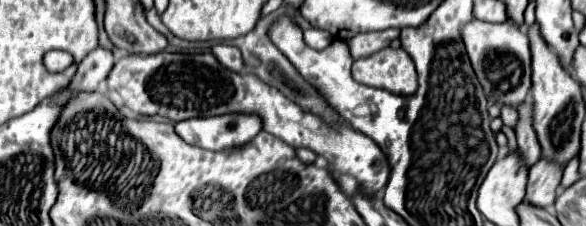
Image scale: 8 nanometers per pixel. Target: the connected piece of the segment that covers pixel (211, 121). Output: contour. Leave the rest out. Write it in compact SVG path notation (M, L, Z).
M246 112L208 116L200 120L182 120L176 124L176 134L180 134L188 144L206 150L244 146L260 130L262 130L260 116Z

